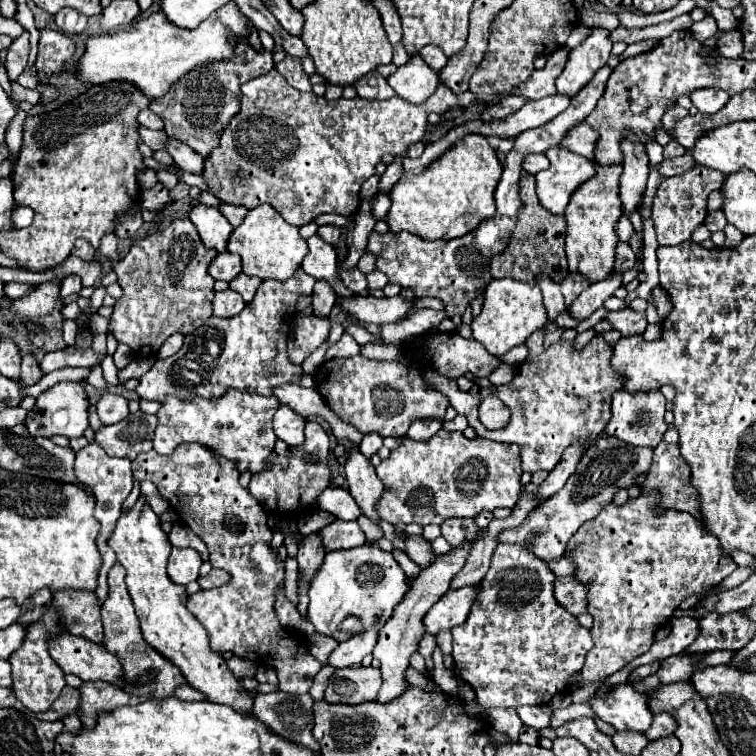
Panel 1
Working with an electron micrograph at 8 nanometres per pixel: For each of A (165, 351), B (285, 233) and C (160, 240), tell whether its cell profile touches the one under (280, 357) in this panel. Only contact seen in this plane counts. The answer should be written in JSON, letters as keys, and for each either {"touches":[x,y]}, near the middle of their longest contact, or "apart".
{"A":{"touches":[175,353]},"B":{"touches":[282,280]},"C":{"touches":[197,327]}}

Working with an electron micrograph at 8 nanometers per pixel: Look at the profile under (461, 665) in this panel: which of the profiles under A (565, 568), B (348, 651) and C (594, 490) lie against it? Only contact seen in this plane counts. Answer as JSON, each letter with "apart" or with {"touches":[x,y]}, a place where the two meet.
{"A":{"touches":[551,570]},"B":"apart","C":{"touches":[525,548]}}

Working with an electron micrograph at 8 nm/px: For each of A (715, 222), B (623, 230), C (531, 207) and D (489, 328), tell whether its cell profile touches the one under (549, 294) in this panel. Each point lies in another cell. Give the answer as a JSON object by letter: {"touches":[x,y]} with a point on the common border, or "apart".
{"A":"apart","B":"apart","C":{"touches":[548,278]},"D":{"touches":[543,301]}}

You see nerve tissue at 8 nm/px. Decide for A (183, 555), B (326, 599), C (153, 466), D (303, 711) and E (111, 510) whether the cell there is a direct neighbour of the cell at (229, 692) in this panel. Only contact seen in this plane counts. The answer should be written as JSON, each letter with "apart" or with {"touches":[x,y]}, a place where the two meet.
{"A":{"touches":[167,573]},"B":"apart","C":{"touches":[202,625]},"D":{"touches":[252,703]},"E":{"touches":[109,536]}}

